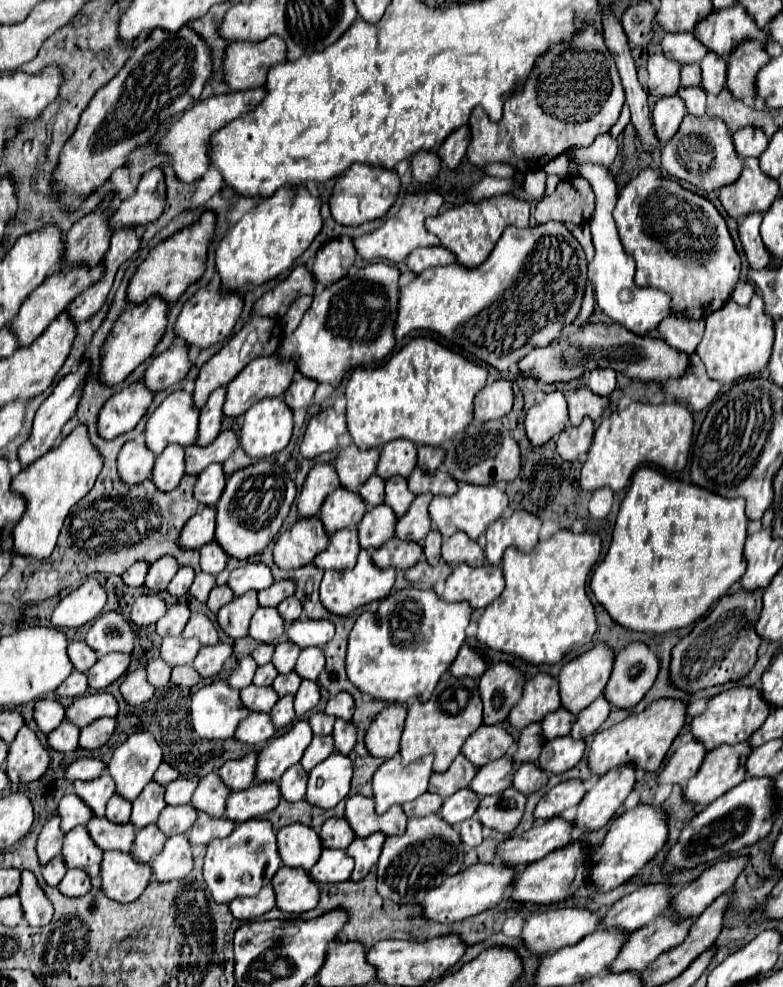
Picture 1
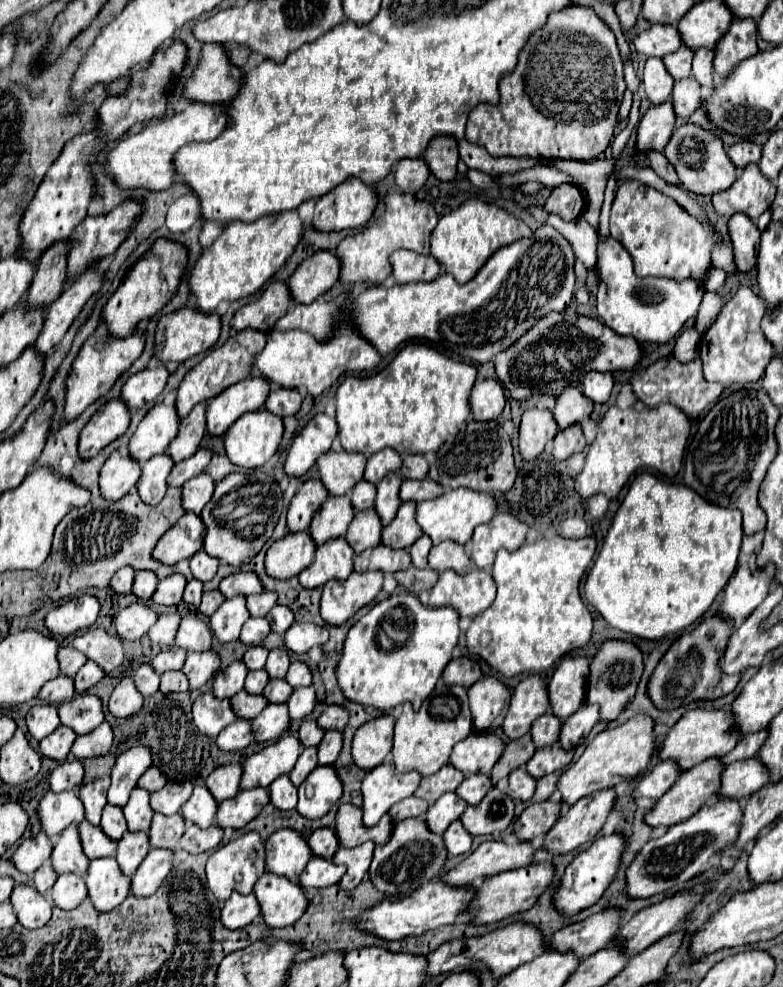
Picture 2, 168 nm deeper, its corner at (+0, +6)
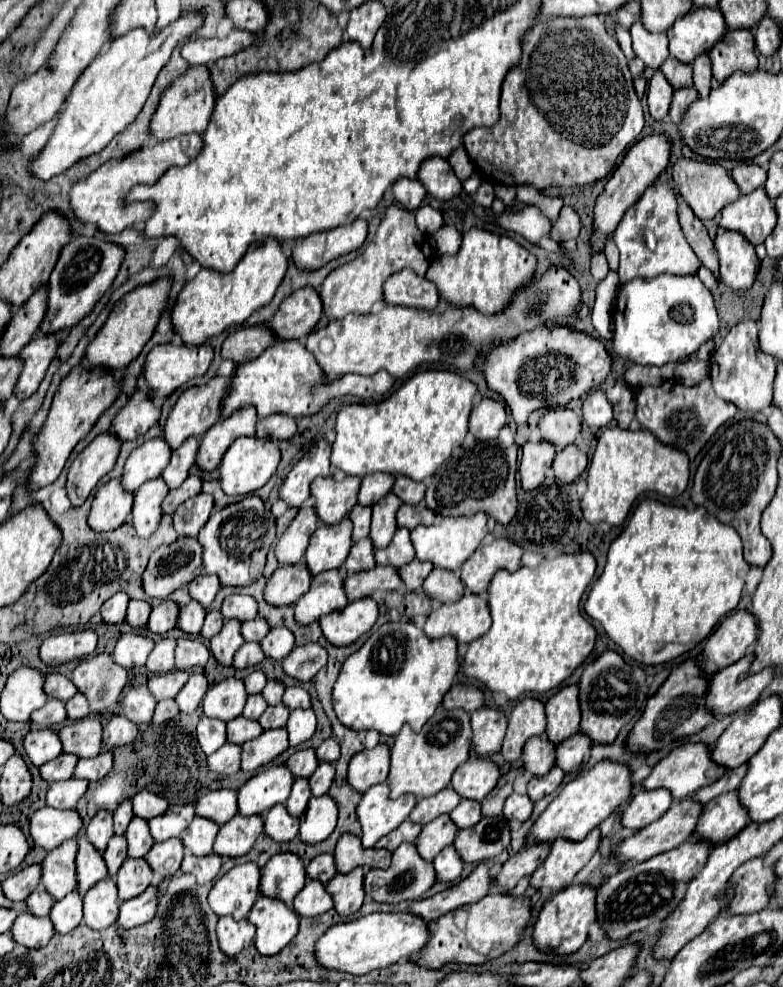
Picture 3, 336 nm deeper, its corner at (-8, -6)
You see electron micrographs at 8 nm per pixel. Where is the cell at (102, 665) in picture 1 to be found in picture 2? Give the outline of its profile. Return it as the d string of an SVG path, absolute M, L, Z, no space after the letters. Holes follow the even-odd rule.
M87 661L79 669L79 673L73 677L77 693L85 693L89 687L93 687L95 683L99 683L103 677L105 677L105 673L101 673L101 667L95 661Z

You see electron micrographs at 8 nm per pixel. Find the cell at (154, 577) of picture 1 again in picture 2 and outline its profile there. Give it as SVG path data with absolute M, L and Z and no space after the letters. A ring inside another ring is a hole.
M137 571L135 573L135 583L133 583L133 593L139 599L151 599L157 585L159 585L159 579L153 571Z

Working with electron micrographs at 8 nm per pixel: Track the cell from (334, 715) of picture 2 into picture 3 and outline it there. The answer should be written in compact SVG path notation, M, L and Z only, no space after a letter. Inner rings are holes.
M329 737L321 743L319 749L315 749L317 759L319 761L327 761L327 763L335 763L339 759L339 741L335 737Z

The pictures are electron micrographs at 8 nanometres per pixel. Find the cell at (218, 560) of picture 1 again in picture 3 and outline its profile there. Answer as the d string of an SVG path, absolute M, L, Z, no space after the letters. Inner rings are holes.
M199 575L193 579L193 583L189 583L189 595L193 601L201 603L203 607L209 607L211 601L215 599L217 591L219 591L219 579L213 575Z

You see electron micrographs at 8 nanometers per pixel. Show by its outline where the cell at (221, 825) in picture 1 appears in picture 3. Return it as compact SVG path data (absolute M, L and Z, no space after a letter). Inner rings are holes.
M185 853L181 871L195 875L197 883L205 885L205 883L209 883L209 881L213 881L217 877L219 867L221 867L221 857L215 855L215 853L209 853L205 857L195 857L191 853Z

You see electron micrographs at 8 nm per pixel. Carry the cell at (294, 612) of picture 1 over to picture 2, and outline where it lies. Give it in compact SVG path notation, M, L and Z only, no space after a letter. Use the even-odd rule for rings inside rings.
M275 605L269 613L267 613L267 619L269 619L269 623L271 623L271 629L275 631L275 633L285 633L289 627L291 627L291 623L293 623L293 611L287 607L287 605Z

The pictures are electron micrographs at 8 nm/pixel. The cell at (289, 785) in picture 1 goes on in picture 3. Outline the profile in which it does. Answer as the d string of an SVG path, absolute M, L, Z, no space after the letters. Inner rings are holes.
M275 805L273 809L269 809L269 813L265 813L263 833L277 843L291 841L299 833L299 819L291 817L285 805Z

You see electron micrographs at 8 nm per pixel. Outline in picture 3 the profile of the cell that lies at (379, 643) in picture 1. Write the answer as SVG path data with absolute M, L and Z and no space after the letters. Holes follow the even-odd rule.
M411 621L385 623L343 663L331 691L333 709L341 725L351 731L375 729L381 735L393 737L409 723L419 733L441 705L457 671L459 657L453 637L429 639Z

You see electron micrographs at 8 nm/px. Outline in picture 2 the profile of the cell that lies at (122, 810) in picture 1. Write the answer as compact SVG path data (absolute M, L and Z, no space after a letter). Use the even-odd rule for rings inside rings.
M105 805L103 809L103 819L101 819L101 829L111 837L111 839L121 839L123 833L127 831L123 809L115 805Z

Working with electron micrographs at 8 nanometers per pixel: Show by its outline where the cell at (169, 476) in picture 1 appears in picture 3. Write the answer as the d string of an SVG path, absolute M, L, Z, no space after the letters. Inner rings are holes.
M161 477L147 481L137 489L135 499L133 499L133 509L131 509L131 523L137 531L139 537L149 537L161 521L161 501L169 493L167 485L163 483Z

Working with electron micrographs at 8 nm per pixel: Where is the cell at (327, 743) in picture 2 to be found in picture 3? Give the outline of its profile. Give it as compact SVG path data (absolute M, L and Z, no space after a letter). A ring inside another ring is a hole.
M319 763L317 771L309 777L309 787L311 787L311 795L313 797L321 797L329 791L331 783L335 777L335 767L333 763Z

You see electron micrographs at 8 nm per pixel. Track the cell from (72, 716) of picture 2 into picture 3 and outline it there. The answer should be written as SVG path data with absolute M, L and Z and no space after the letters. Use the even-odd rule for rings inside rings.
M93 717L67 723L59 731L63 753L71 753L83 759L97 757L101 753L101 733L103 733L103 727Z

